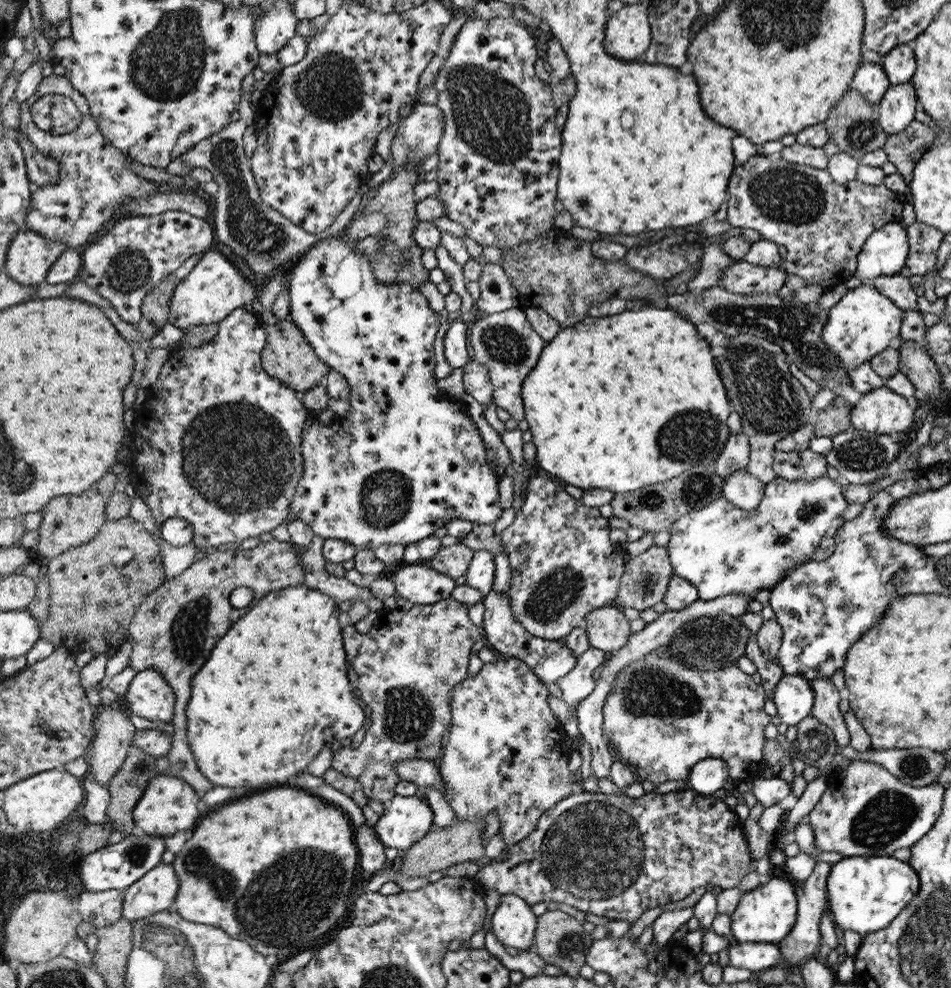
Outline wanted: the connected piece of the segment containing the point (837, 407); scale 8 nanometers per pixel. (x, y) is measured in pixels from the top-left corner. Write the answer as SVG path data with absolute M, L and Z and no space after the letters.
M837 399L829 406L818 411L818 420L814 424L816 429L815 436L828 436L832 438L838 434L844 433L852 428L850 421L852 404L842 399Z

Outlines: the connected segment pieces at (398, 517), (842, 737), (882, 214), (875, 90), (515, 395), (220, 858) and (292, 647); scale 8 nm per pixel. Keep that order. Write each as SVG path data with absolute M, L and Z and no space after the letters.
M350 224L337 235L318 239L291 265L287 276L286 288L290 299L289 319L304 331L305 337L313 345L321 361L325 362L331 370L342 374L351 389L347 400L350 406L348 416L336 418L327 426L320 426L317 419L306 424L306 442L301 442L301 446L306 446L306 474L302 474L302 486L298 486L298 494L294 496L292 517L306 522L314 535L321 536L323 539L337 538L357 548L373 550L386 544L413 545L415 542L433 536L454 519L480 525L492 524L502 514L502 508L498 504L498 480L494 476L496 473L493 472L494 466L490 464L487 445L473 422L467 405L462 400L454 402L451 396L448 398L446 394L440 394L436 388L434 340L440 326L440 318L436 311L430 308L428 299L417 288L408 283L394 281L390 284L378 280L373 271L371 258L357 250L358 240L346 238L345 232L349 227Z
M815 678L811 681L813 690L816 693L816 700L812 710L812 716L827 724L835 736L838 747L850 744L850 733L846 729L844 717L838 709L840 702L839 690L836 689L831 678Z
M758 152L747 162L733 170L729 186L727 221L732 227L752 228L764 240L786 248L782 268L810 284L828 290L838 284L847 283L856 276L858 256L870 236L889 223L901 221L904 199L889 190L884 184L866 185L857 178L840 184L834 182L826 169L788 162L781 156L773 157Z
M865 62L856 72L852 87L861 92L875 106L880 102L881 96L890 86L886 71L881 63Z
M519 306L480 317L470 328L470 344L474 350L474 360L487 368L494 391L494 404L507 410L516 421L526 420L524 382L536 368L548 342L533 329L524 308Z
M281 786L276 790L270 789L264 794L252 796L248 800L238 800L234 804L220 808L218 812L208 814L202 822L199 822L198 828L192 831L191 837L171 862L170 865L180 876L181 884L173 911L188 922L221 927L226 934L254 946L254 950L262 950L262 954L266 954L266 956L278 956L280 960L292 958L296 954L304 952L304 948L310 948L318 936L332 930L336 926L336 922L346 914L346 900L354 888L354 874L356 874L356 864L358 864L358 848L356 848L357 844L354 844L354 839L352 838L352 826L350 826L350 820L346 818L346 814L342 812L341 808L336 810L334 804L322 802L320 796L316 795L314 798L298 789L282 788Z
M305 585L288 586L282 590L269 593L268 596L261 598L253 609L246 613L246 618L218 642L218 650L210 654L210 662L202 666L202 674L192 680L192 698L188 702L186 715L188 715L188 734L187 741L197 762L200 772L216 786L226 788L260 788L266 784L281 784L294 778L303 772L313 762L313 758L325 748L332 744L334 740L344 741L350 739L356 730L360 730L360 724L364 722L364 712L360 706L354 702L348 672L346 672L346 654L344 654L344 644L342 644L342 632L338 626L338 608L336 599L324 591L316 590Z

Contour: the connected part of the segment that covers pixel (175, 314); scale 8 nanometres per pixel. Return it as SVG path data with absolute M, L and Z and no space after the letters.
M205 251L191 272L176 285L167 322L183 331L192 326L222 322L234 309L256 300L261 286L257 282L249 282L222 253Z

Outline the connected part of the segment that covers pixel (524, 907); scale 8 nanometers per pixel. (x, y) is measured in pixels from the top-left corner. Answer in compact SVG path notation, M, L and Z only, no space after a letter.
M502 895L491 918L492 934L512 953L528 951L534 944L536 914L526 900L517 895Z

